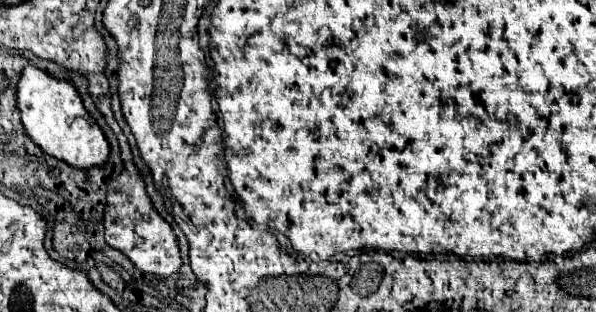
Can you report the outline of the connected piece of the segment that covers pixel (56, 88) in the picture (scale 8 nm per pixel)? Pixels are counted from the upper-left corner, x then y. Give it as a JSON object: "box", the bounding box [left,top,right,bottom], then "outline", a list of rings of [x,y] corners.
{"box":[17,65,111,169],"outline":[[[29,65],[23,69],[17,83],[17,107],[21,111],[21,121],[27,135],[37,143],[47,155],[61,159],[79,169],[103,167],[109,161],[111,147],[103,129],[93,121],[85,109],[77,87],[67,79],[55,79],[51,73]]]}

